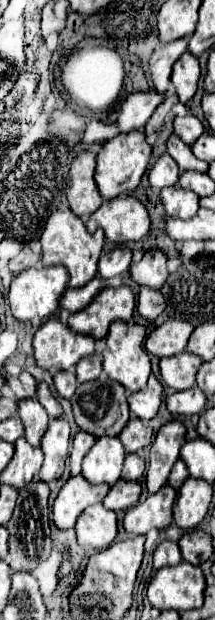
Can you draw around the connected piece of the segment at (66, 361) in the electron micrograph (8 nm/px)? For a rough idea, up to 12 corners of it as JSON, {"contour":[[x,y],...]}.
{"contour":[[50,317],[34,335],[42,369],[70,369],[94,339]]}

